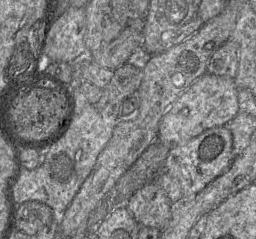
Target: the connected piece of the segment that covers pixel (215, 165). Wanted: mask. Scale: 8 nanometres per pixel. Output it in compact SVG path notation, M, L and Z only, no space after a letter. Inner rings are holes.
M221 126L207 129L183 145L172 146L164 164L164 172L179 180L183 198L198 193L231 166L234 160L232 142L230 129Z

